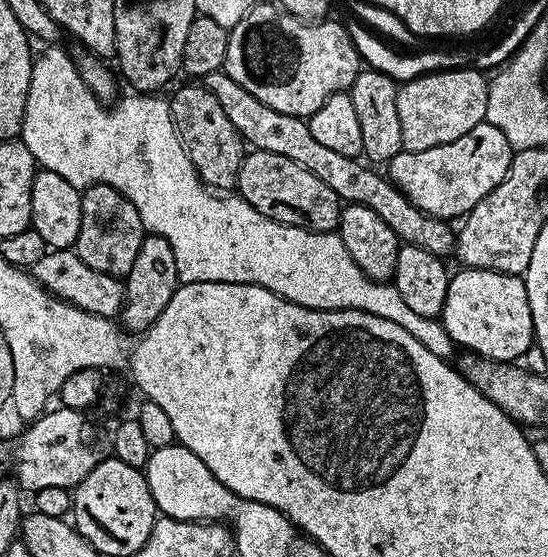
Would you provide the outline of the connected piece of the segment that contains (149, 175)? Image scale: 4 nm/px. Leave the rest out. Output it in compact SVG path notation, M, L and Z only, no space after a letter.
M62 45L47 46L43 50L46 52L34 62L21 138L28 149L32 149L35 164L52 173L60 173L68 185L85 189L93 183L103 183L112 185L121 195L128 197L128 201L136 205L140 221L146 226L147 232L164 237L164 241L172 245L179 284L255 283L301 307L311 307L317 311L363 311L384 317L384 321L400 325L404 333L412 333L412 337L416 337L416 341L420 341L428 353L436 353L436 357L444 360L449 360L455 354L456 344L441 322L415 313L405 303L404 297L400 297L393 282L369 279L364 269L352 261L352 253L348 253L338 234L277 223L264 217L264 213L256 213L256 209L252 209L252 205L248 205L248 201L244 201L241 195L215 193L207 187L192 165L186 147L174 128L170 104L165 98L158 99L162 97L154 93L135 94L134 107L138 110L135 115L130 103L119 102L111 109L95 97L92 89L88 89L76 69L71 52L64 48Z

